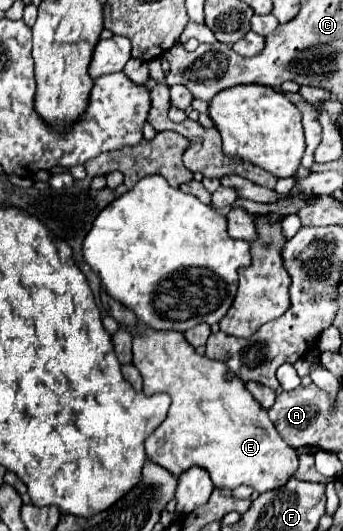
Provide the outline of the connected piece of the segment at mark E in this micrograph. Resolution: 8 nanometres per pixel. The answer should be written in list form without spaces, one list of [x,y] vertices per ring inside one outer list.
[[[145,328],[143,334],[133,338],[133,364],[143,376],[143,392],[167,392],[171,396],[171,408],[167,418],[155,428],[155,432],[145,440],[145,450],[151,462],[159,462],[173,476],[179,476],[191,466],[203,466],[217,488],[237,488],[239,484],[253,486],[257,494],[279,488],[297,470],[297,452],[283,442],[267,410],[247,392],[245,382],[233,374],[221,360],[211,360],[195,352],[187,344],[183,332],[173,330],[153,330]]]

